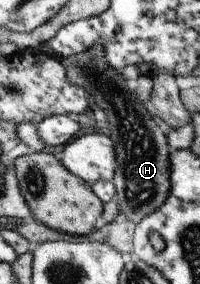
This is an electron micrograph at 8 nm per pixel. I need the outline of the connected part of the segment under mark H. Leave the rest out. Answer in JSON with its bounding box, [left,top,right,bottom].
[62,51,169,226]

